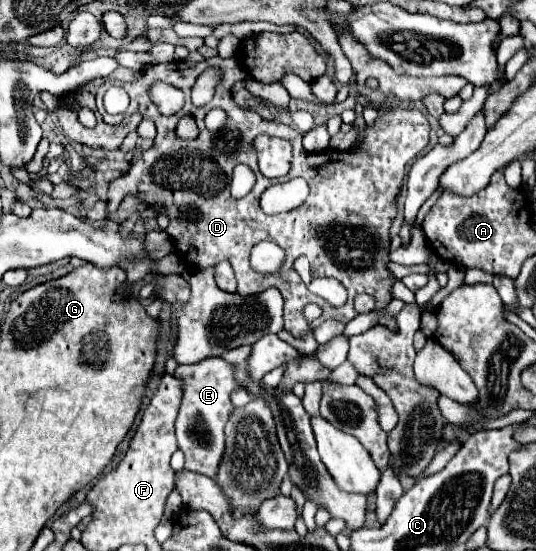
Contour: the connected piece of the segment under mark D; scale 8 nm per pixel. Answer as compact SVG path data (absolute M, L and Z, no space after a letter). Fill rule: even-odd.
M211 57L201 63L191 63L191 61L159 63L147 69L139 81L123 83L123 89L129 93L131 99L125 115L131 115L135 109L145 119L153 119L157 125L157 137L149 151L143 151L137 161L131 161L127 173L123 173L121 177L109 183L107 189L109 211L115 211L117 201L121 201L125 195L137 195L141 201L145 201L147 207L153 207L157 213L165 213L169 217L167 233L175 245L177 257L181 253L189 269L203 271L215 265L217 261L227 259L235 269L239 281L239 289L237 289L239 295L257 295L269 287L277 287L285 301L283 323L285 329L293 335L303 335L327 319L349 323L353 317L357 317L357 311L353 309L353 301L361 293L367 293L375 299L375 311L383 311L393 299L391 285L395 283L395 277L387 269L389 227L397 215L395 199L399 197L403 185L405 165L413 157L417 157L429 143L427 117L419 109L397 105L391 111L381 113L373 125L367 125L359 149L347 149L347 151L331 149L327 151L327 155L315 155L315 153L301 155L301 137L297 135L295 129L279 125L275 121L265 121L257 113L243 111L235 105L231 97L231 85L239 79L245 79L245 69L237 63L235 57L231 59ZM207 67L219 67L221 81L215 87L213 101L197 109L191 105L189 93L199 73ZM157 81L165 81L173 87L179 87L187 95L185 107L177 115L165 117L157 113L157 107L153 105L151 97L143 97L143 91L147 91ZM213 107L221 107L229 117L225 129L219 129L215 133L209 131L203 123L205 115ZM187 113L197 113L197 125L201 133L195 141L181 141L175 135L177 121ZM261 133L279 135L293 143L295 157L289 175L281 179L269 179L261 175L257 167L257 153L253 151L253 139ZM241 163L255 173L257 185L249 191L247 197L233 199L229 193L231 173L233 167ZM293 177L305 177L305 181L309 183L311 191L305 203L283 215L261 213L259 207L261 193L267 187L275 183L291 181ZM259 241L273 241L279 247L283 247L287 259L279 273L265 277L251 269L249 253L251 247ZM299 255L305 255L309 259L313 277L333 277L347 287L345 305L331 307L325 299L309 293L309 289L303 285L303 281L293 269L293 261ZM307 303L317 303L323 309L321 319L313 323L305 321L303 307Z

